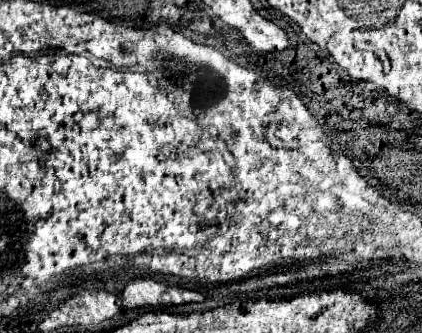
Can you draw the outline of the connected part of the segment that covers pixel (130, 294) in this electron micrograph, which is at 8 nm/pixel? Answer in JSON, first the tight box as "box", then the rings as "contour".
{"box":[123,279,166,309],"contour":[[[133,279],[123,289],[123,307],[137,309],[137,307],[155,307],[161,305],[161,296],[166,286],[153,279]]]}

